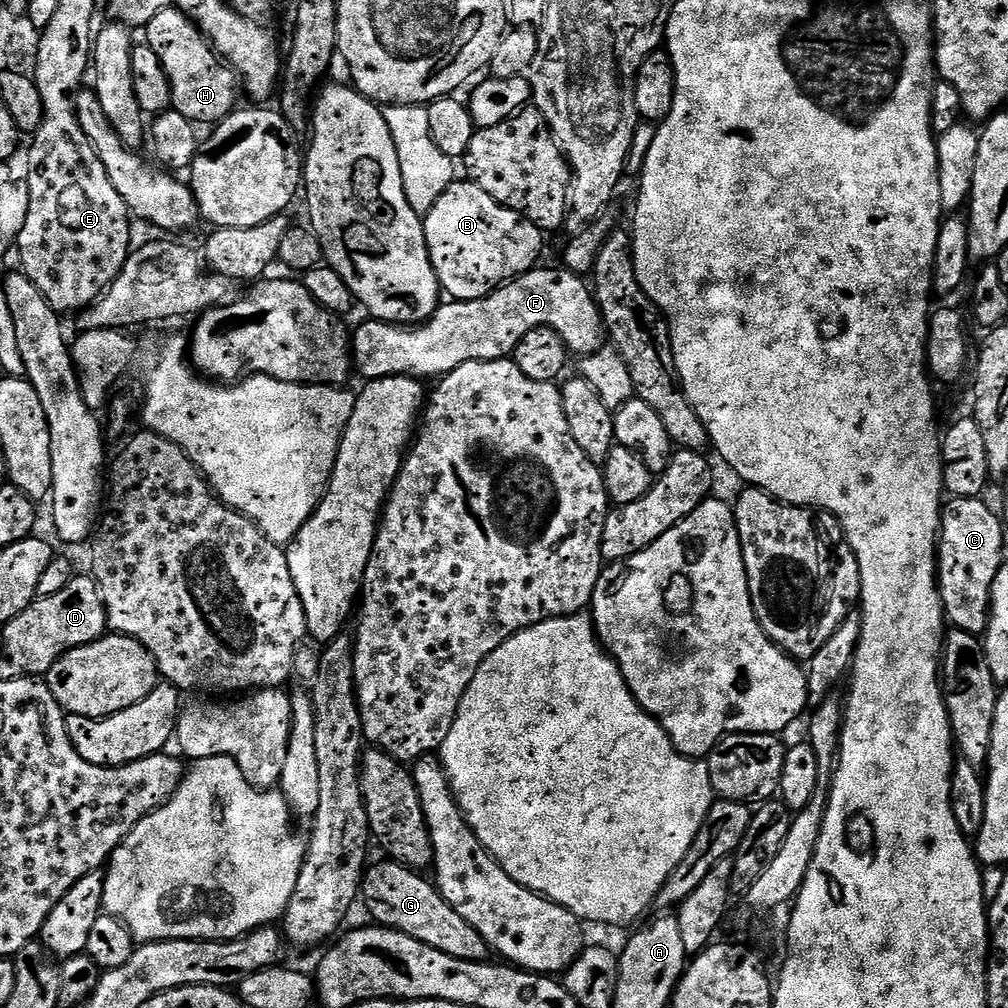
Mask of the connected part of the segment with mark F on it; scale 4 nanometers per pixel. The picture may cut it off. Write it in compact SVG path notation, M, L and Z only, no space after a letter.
M537 266L531 272L517 276L506 284L493 290L488 296L477 300L452 300L441 303L429 320L415 326L387 324L385 320L365 319L365 324L350 336L350 347L354 368L364 375L365 381L381 380L387 376L436 376L443 378L466 362L479 360L503 360L515 353L518 342L535 328L549 328L562 338L569 353L577 357L592 356L599 348L605 347L606 329L604 316L596 304L593 289L586 283L583 275L570 272L563 266L543 268Z

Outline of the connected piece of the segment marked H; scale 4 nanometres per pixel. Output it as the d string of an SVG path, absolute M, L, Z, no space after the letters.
M175 6L162 10L143 29L142 36L150 50L158 54L162 70L166 70L172 108L182 114L182 118L197 126L215 126L230 113L237 111L236 99L242 96L241 81L235 71L221 61L208 39L201 34L200 27L186 14L182 14Z

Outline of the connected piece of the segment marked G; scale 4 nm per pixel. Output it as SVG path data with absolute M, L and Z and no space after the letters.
M395 862L376 864L367 869L361 881L361 897L375 923L398 929L450 957L463 961L483 961L490 949L481 935L440 896L431 881L424 881L419 871Z

